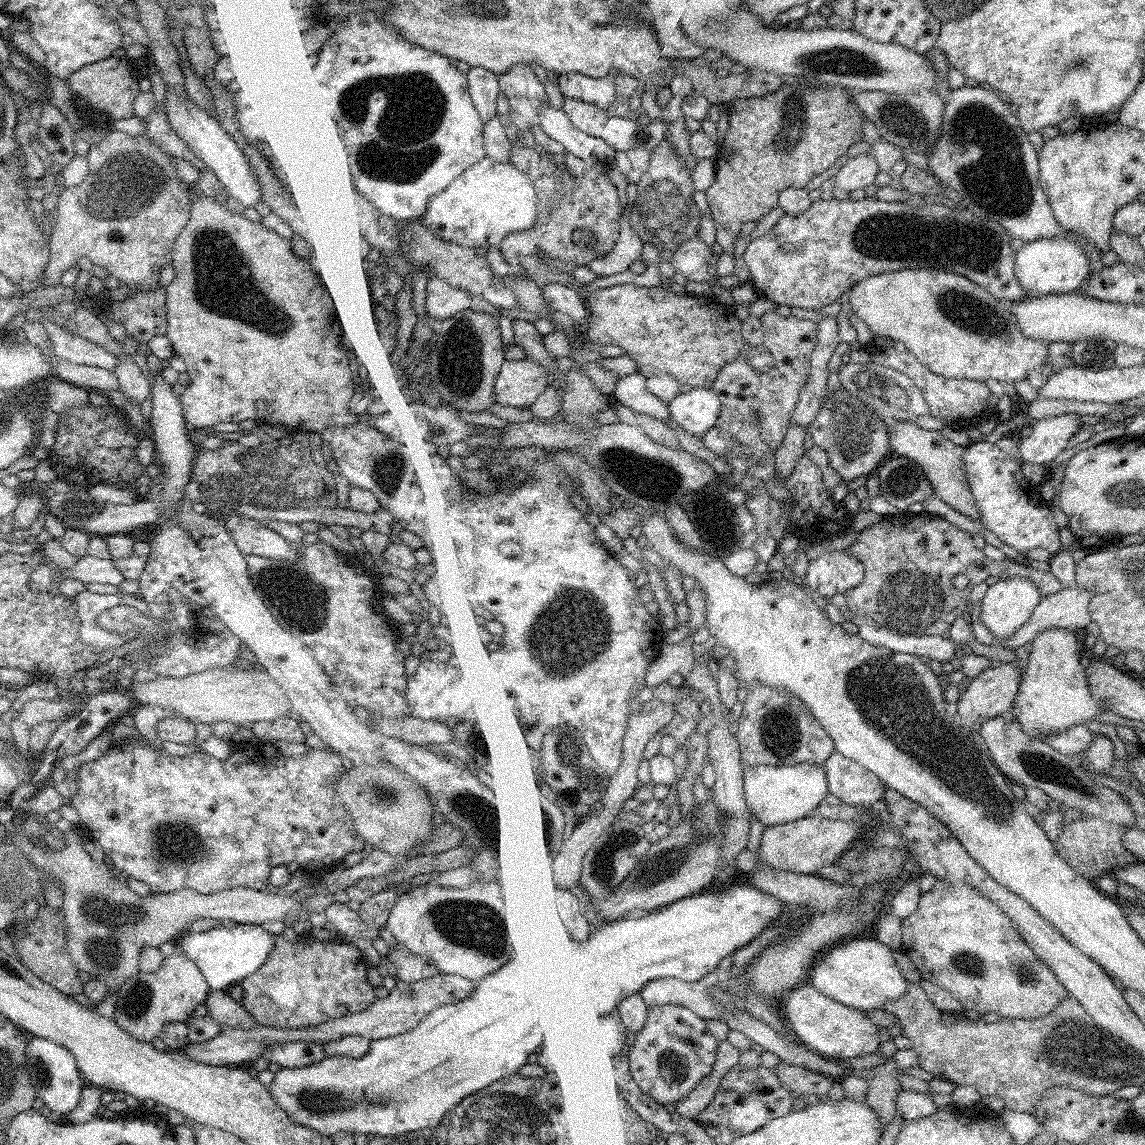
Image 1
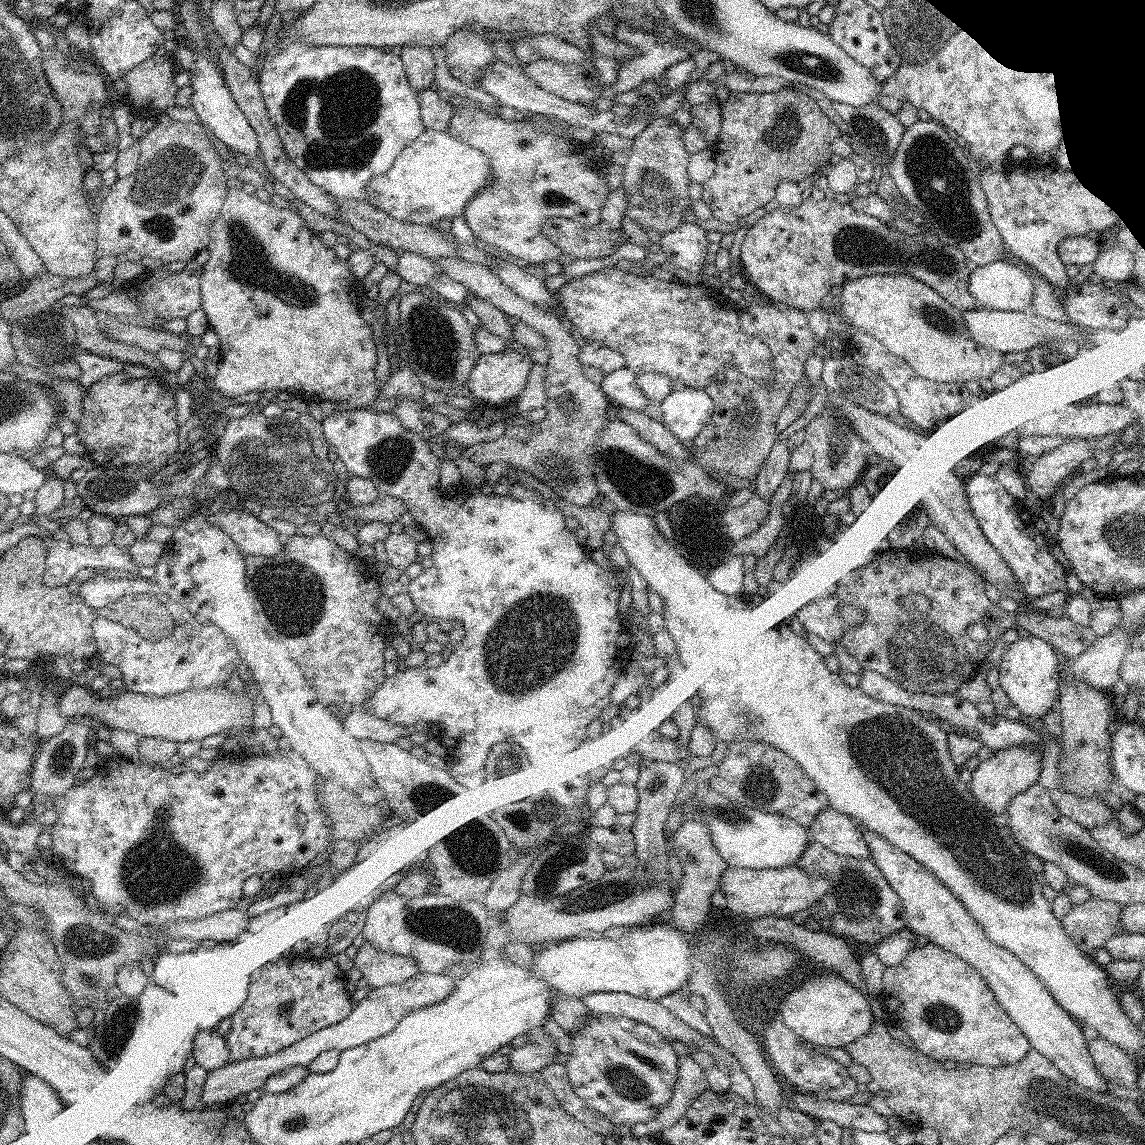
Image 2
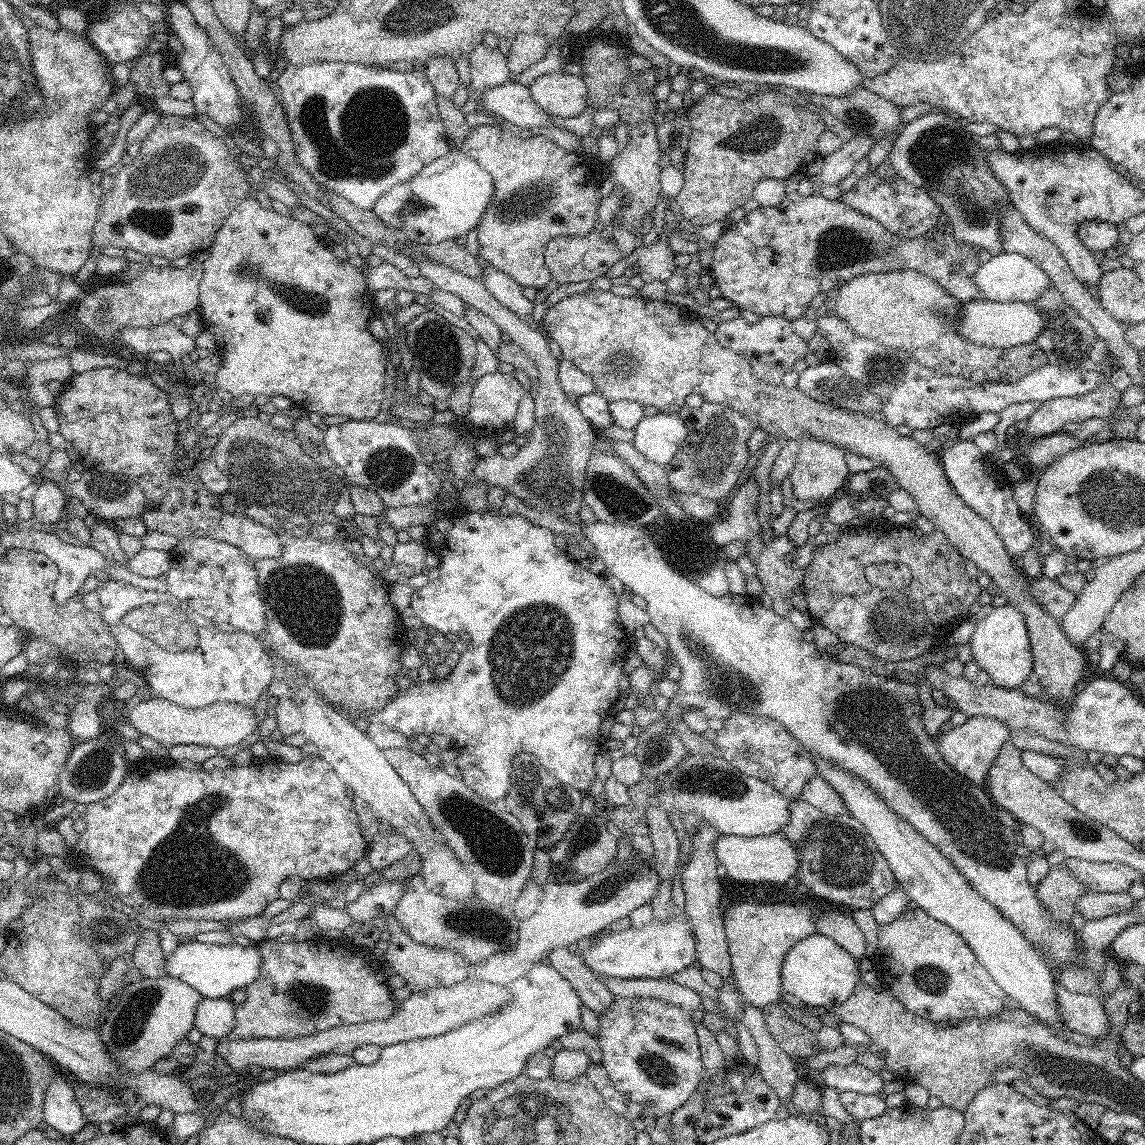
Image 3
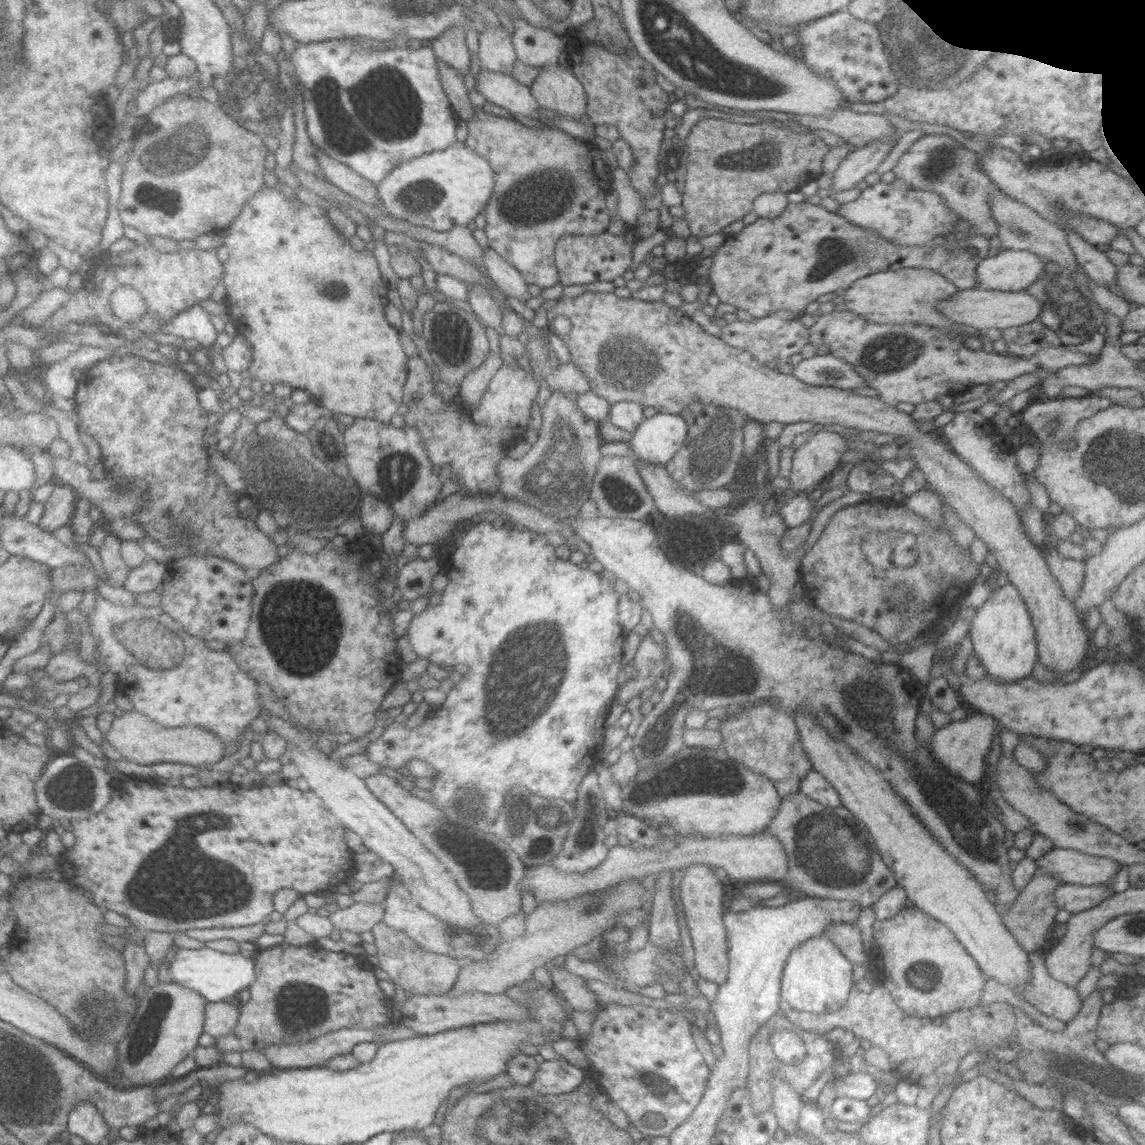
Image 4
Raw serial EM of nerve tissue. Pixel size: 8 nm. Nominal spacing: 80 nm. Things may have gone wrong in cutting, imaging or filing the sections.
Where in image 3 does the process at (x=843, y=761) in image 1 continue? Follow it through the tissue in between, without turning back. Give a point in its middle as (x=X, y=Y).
(x=816, y=793)

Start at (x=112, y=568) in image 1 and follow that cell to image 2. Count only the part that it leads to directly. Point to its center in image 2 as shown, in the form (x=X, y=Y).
(x=66, y=560)

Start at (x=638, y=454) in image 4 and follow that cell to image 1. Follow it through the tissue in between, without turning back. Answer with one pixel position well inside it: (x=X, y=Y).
(x=695, y=411)

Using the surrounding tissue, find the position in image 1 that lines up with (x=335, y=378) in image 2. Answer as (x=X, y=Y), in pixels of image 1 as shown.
(x=309, y=412)

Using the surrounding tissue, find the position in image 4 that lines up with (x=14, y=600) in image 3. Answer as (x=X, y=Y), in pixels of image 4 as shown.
(x=4, y=611)

